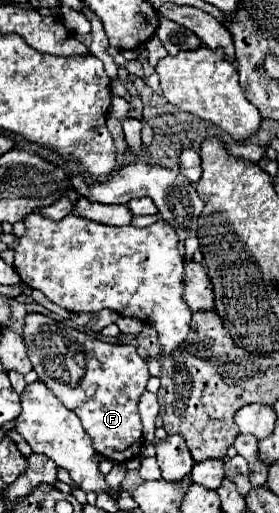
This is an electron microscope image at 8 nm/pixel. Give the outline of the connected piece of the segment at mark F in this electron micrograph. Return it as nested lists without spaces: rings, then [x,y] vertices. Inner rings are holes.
[[[27,314],[23,338],[39,380],[47,384],[65,408],[79,416],[95,450],[113,462],[135,458],[143,438],[137,404],[149,380],[147,360],[135,352],[135,346],[97,342],[95,356],[95,340],[89,334],[43,314]]]

